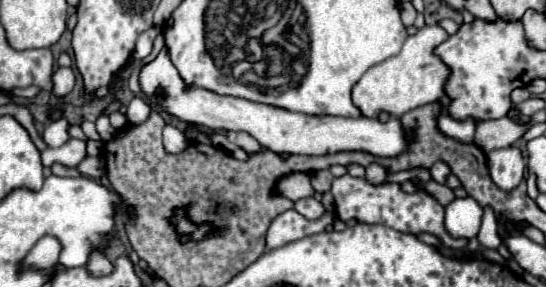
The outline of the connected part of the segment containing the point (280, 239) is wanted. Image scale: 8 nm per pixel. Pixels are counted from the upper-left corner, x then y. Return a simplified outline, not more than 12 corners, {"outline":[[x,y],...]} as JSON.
{"outline":[[296,209],[272,221],[266,249],[320,233],[332,223],[330,213],[308,221]]}

